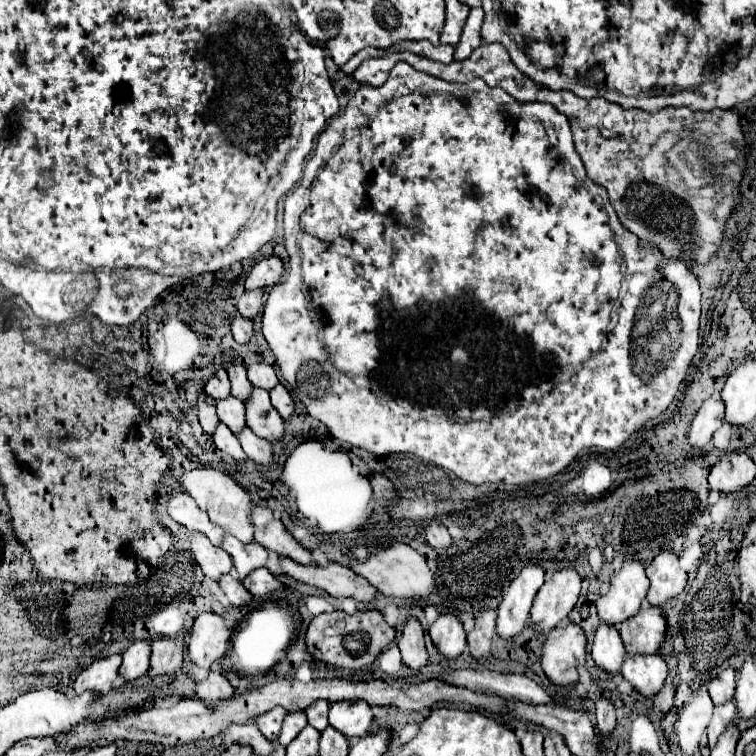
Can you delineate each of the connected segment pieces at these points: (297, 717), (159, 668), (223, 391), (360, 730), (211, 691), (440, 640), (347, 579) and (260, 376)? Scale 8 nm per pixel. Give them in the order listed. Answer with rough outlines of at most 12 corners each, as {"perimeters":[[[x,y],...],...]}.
{"perimeters":[[[303,711],[289,713],[277,741],[283,747],[299,735],[307,717]],[[185,639],[151,643],[149,677],[175,675],[183,665]],[[221,369],[205,385],[205,393],[213,399],[231,395],[229,377]],[[339,701],[329,723],[347,739],[363,737],[373,713],[363,701]],[[209,673],[197,683],[197,697],[207,707],[233,695],[231,683],[221,673]],[[441,615],[429,635],[439,653],[457,659],[467,649],[463,625]],[[281,557],[293,579],[369,605],[377,589],[349,567],[299,565]],[[267,363],[247,369],[251,385],[271,391],[279,383],[275,369]]]}

